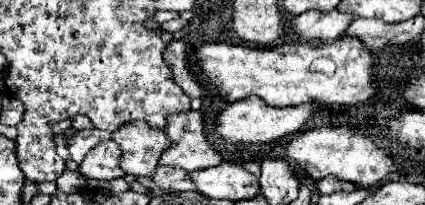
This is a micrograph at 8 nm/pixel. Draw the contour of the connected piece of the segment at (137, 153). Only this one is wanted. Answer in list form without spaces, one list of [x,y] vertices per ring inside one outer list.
[[[134,120],[128,122],[128,126],[122,124],[118,130],[114,130],[112,140],[122,150],[118,158],[122,170],[134,176],[152,176],[162,150],[170,146],[168,138],[160,130]]]

